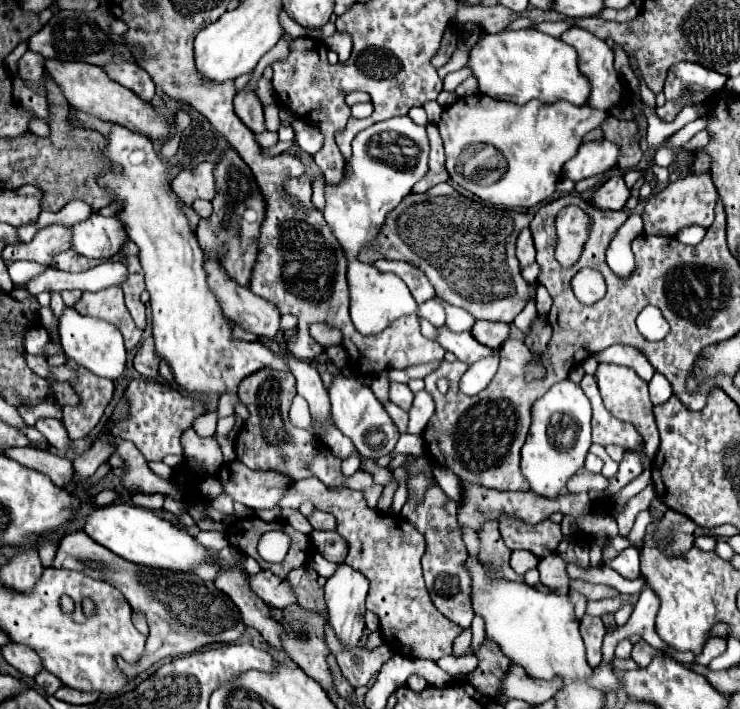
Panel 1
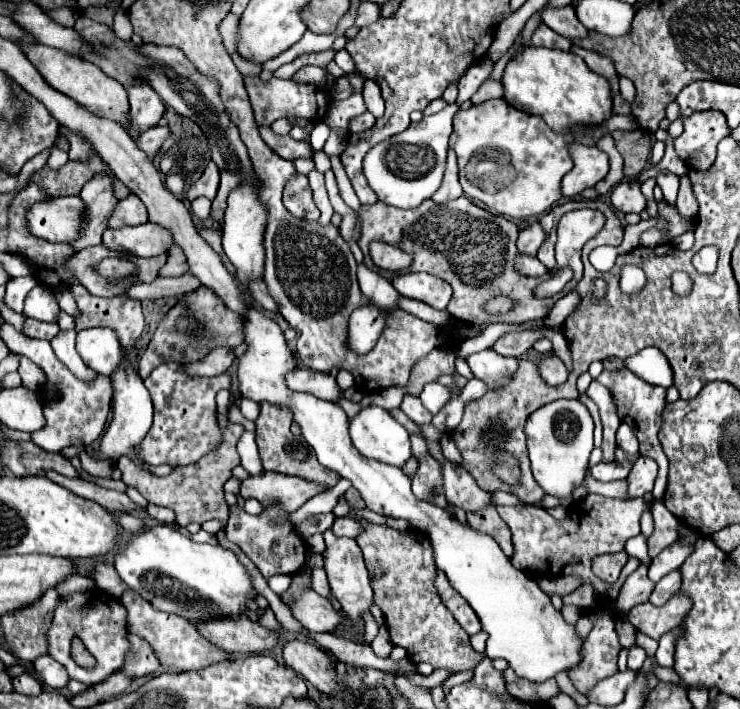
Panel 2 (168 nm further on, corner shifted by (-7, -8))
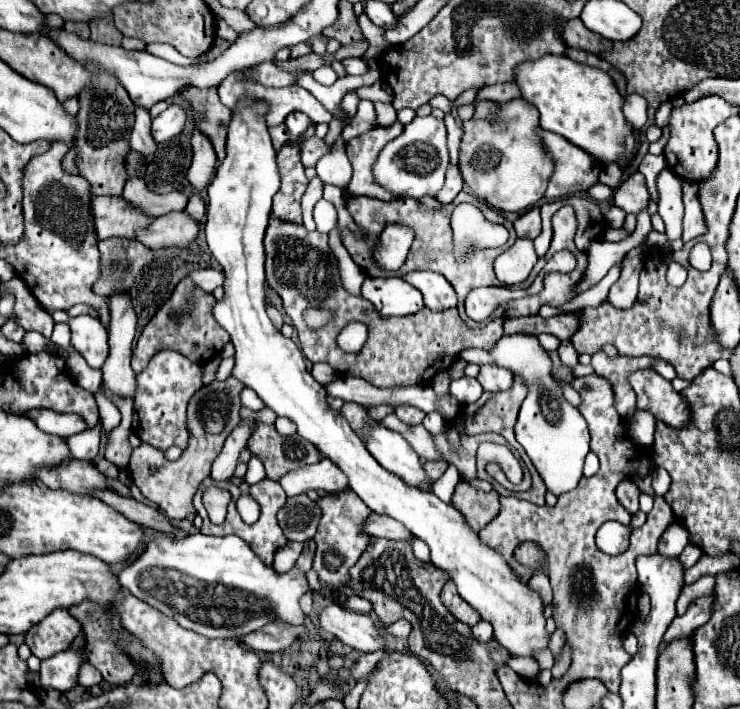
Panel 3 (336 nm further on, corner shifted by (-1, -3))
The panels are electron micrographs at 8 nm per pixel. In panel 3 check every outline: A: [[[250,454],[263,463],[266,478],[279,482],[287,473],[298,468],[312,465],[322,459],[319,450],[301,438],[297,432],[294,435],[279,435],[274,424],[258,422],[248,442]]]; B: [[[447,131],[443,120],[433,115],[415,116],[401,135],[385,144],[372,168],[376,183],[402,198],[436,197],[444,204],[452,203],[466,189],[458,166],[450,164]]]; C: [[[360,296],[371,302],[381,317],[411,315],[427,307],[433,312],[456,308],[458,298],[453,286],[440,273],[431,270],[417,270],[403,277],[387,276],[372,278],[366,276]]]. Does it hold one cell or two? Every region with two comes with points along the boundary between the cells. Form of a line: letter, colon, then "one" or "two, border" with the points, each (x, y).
A: one
B: two, border (450, 164), (446, 168), (443, 184), (436, 196)
C: two, border (401, 278), (410, 283), (420, 293), (424, 305)

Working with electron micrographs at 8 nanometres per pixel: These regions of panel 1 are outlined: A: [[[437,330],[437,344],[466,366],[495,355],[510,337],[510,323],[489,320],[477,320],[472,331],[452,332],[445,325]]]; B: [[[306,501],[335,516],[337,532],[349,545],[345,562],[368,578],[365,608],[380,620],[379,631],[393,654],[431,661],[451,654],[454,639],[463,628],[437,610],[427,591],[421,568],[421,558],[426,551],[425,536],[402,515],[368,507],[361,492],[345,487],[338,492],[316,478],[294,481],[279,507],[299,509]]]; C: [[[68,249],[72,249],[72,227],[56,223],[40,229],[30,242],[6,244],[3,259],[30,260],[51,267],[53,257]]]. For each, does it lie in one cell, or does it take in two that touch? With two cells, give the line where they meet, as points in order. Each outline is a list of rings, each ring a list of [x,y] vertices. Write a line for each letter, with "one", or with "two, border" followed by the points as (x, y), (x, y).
A: two, border (471, 331), (471, 334), (479, 343), (483, 343), (497, 351)
B: one
C: one

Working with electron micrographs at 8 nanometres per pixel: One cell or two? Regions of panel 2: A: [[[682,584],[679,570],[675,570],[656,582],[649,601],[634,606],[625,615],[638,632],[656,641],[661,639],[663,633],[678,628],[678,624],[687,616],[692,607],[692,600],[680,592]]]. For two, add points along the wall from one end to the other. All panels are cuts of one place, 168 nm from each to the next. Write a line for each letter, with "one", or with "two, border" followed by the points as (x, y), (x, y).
A: two, border (679, 591), (662, 605), (654, 605), (649, 601)

